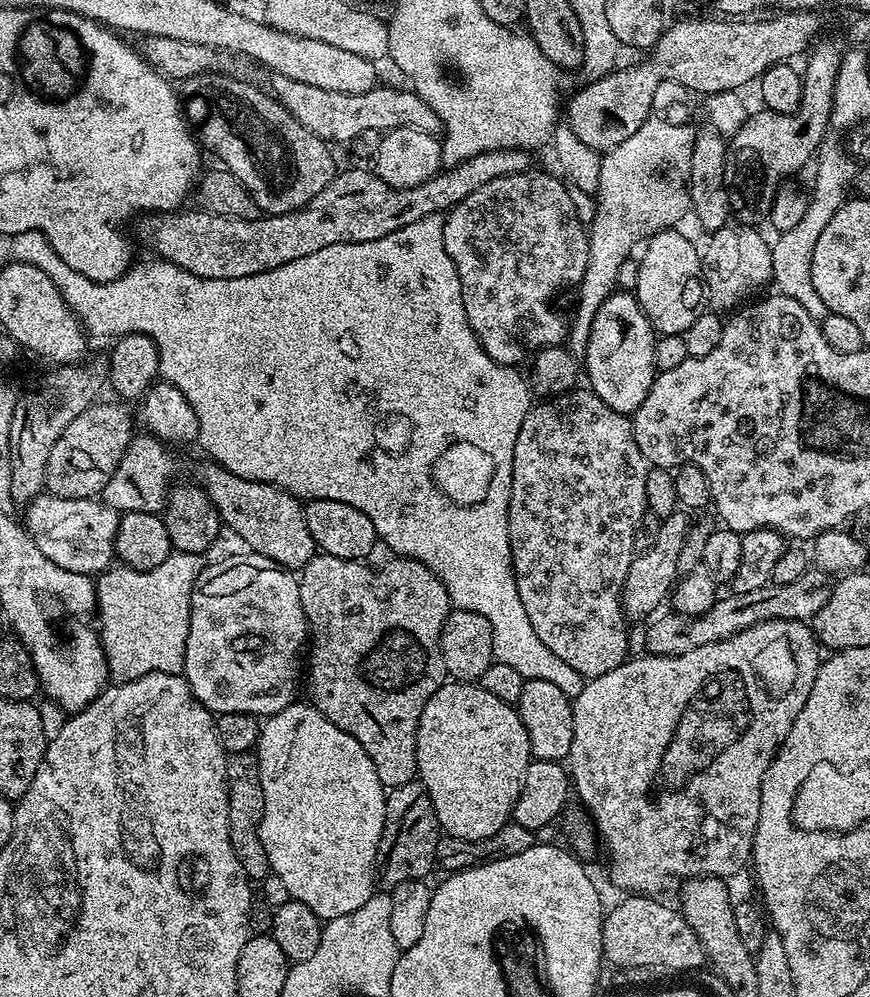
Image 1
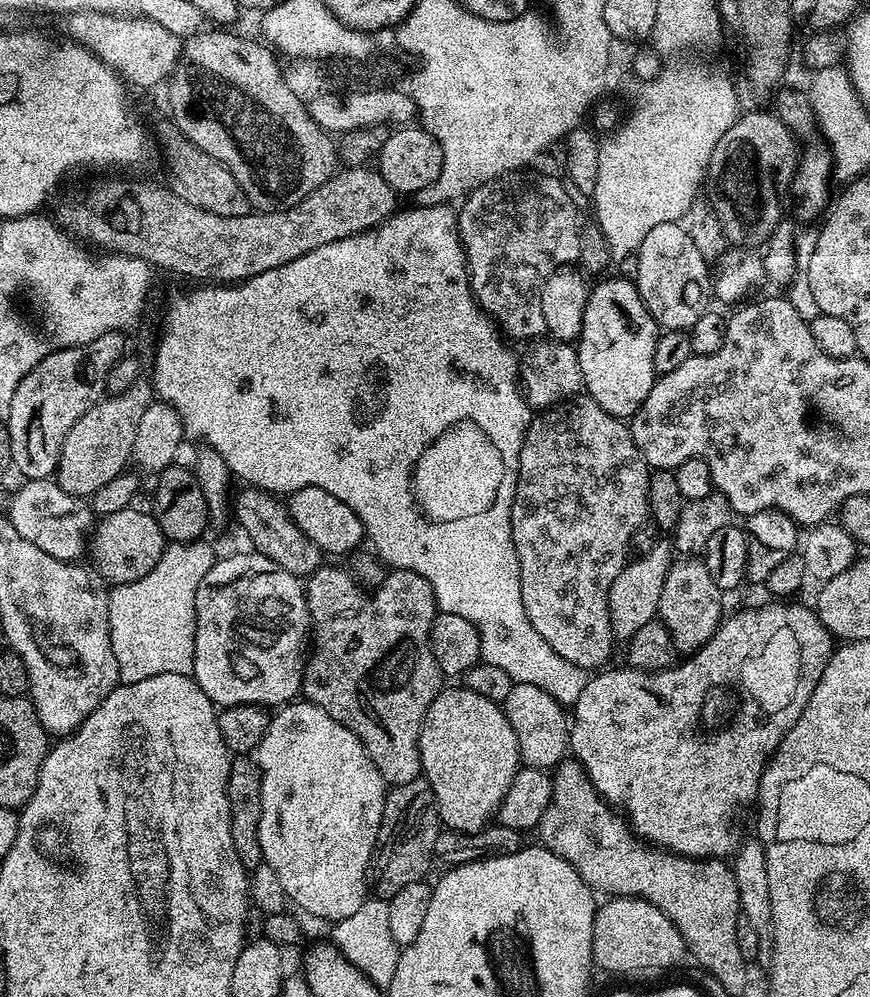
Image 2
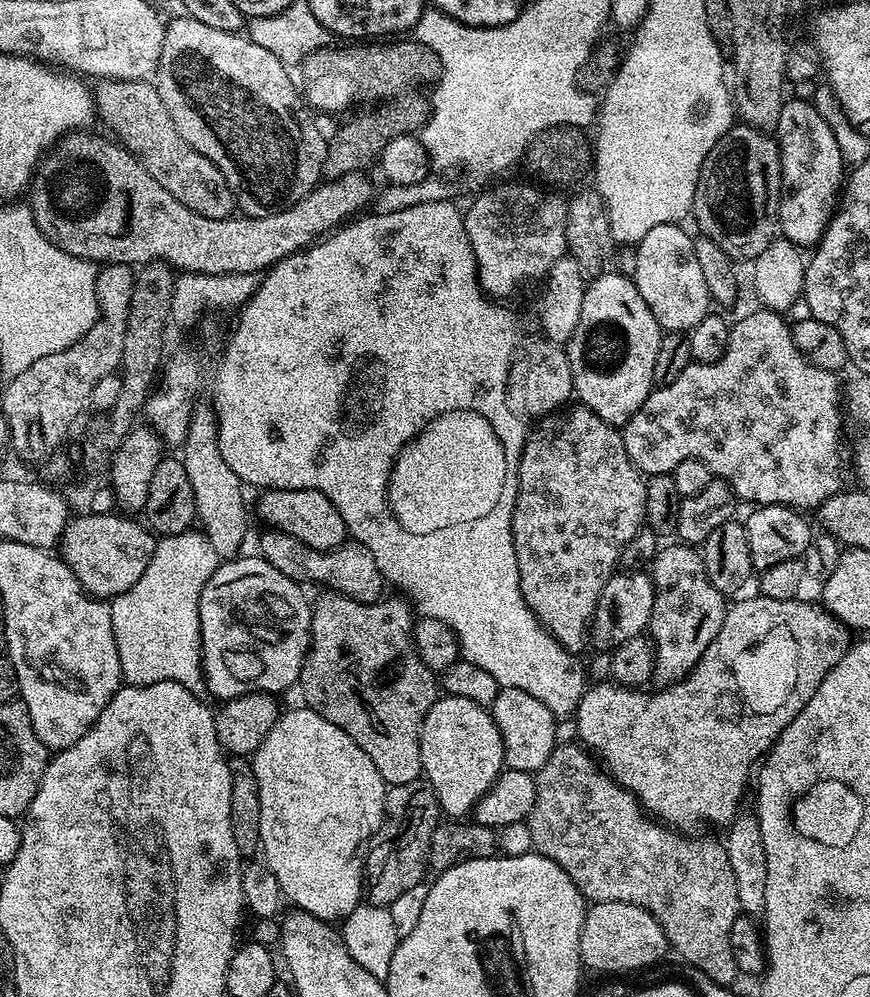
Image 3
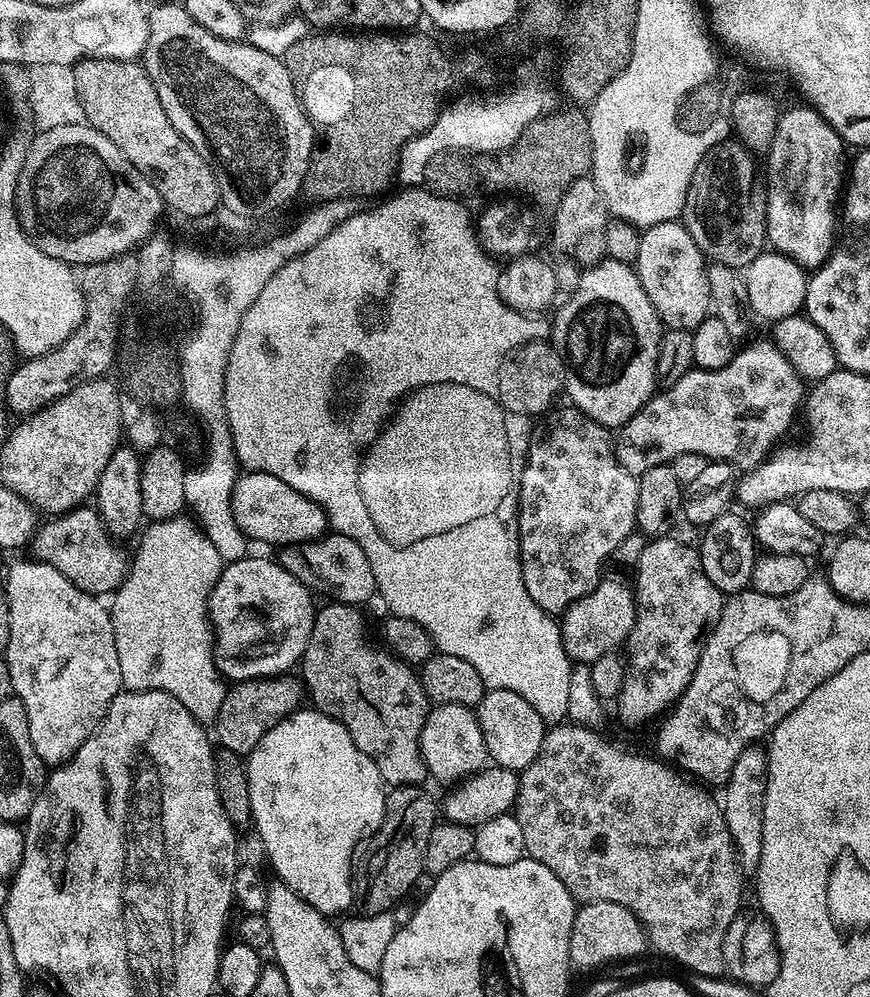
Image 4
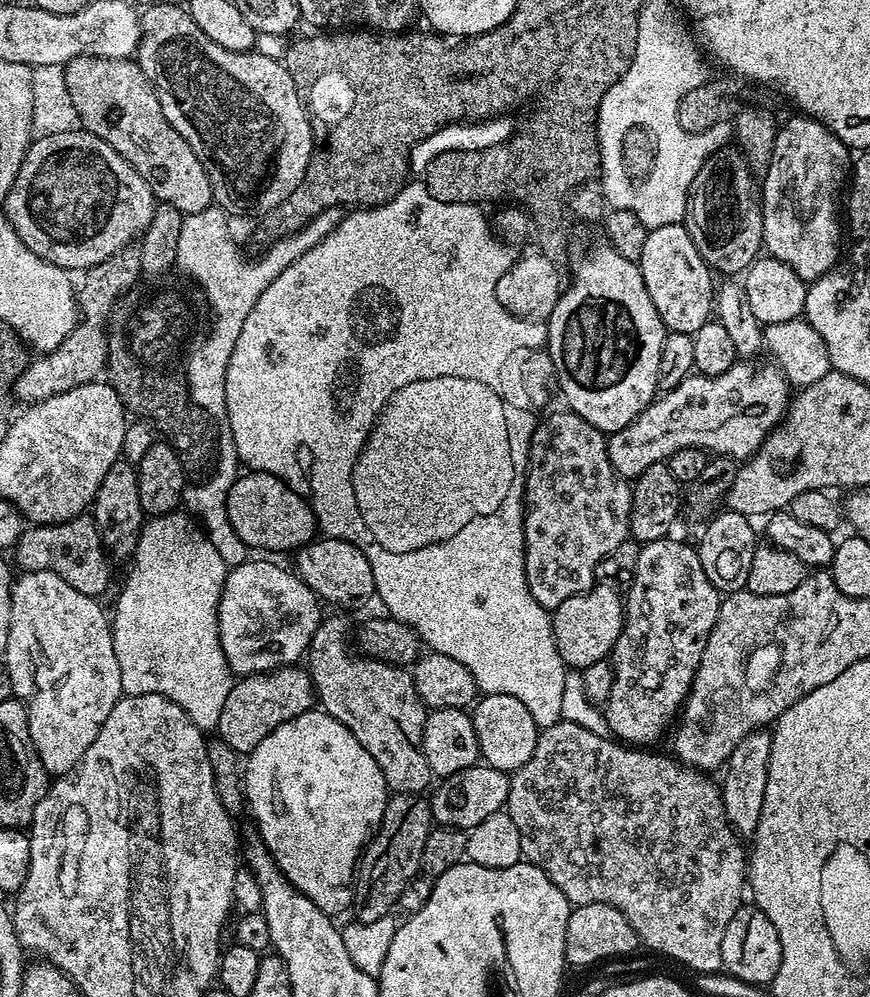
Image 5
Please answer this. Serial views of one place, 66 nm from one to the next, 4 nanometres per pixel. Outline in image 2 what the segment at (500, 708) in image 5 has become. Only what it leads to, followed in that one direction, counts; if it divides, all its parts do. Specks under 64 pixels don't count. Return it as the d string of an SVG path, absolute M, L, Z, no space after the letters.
M513 683L502 707L518 738L521 761L530 768L555 769L570 752L570 716L565 705L542 690L542 686Z

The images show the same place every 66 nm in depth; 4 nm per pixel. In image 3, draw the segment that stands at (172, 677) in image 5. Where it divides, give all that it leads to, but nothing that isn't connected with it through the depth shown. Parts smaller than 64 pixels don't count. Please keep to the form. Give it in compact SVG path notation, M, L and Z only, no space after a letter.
M191 531L157 539L156 549L146 566L146 574L126 590L126 594L111 601L114 638L118 646L120 674L128 686L153 684L159 680L173 680L199 693L204 684L204 666L200 662L200 595L206 582L216 572L218 557L203 534L192 536Z

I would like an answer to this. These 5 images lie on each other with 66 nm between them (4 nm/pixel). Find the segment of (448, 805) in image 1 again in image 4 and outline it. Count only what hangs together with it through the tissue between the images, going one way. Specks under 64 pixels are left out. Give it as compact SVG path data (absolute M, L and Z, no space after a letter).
M438 704L429 711L420 735L420 753L429 777L448 786L464 782L489 763L488 746L475 711L467 704Z

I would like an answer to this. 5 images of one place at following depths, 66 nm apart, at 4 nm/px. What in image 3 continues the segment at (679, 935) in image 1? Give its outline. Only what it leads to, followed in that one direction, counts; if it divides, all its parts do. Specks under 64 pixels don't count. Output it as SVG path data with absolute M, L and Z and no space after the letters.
M602 900L593 903L585 911L580 939L580 963L585 969L593 968L596 972L636 972L639 968L648 968L663 958L669 951L668 939L662 926L643 906L634 906L630 902Z

